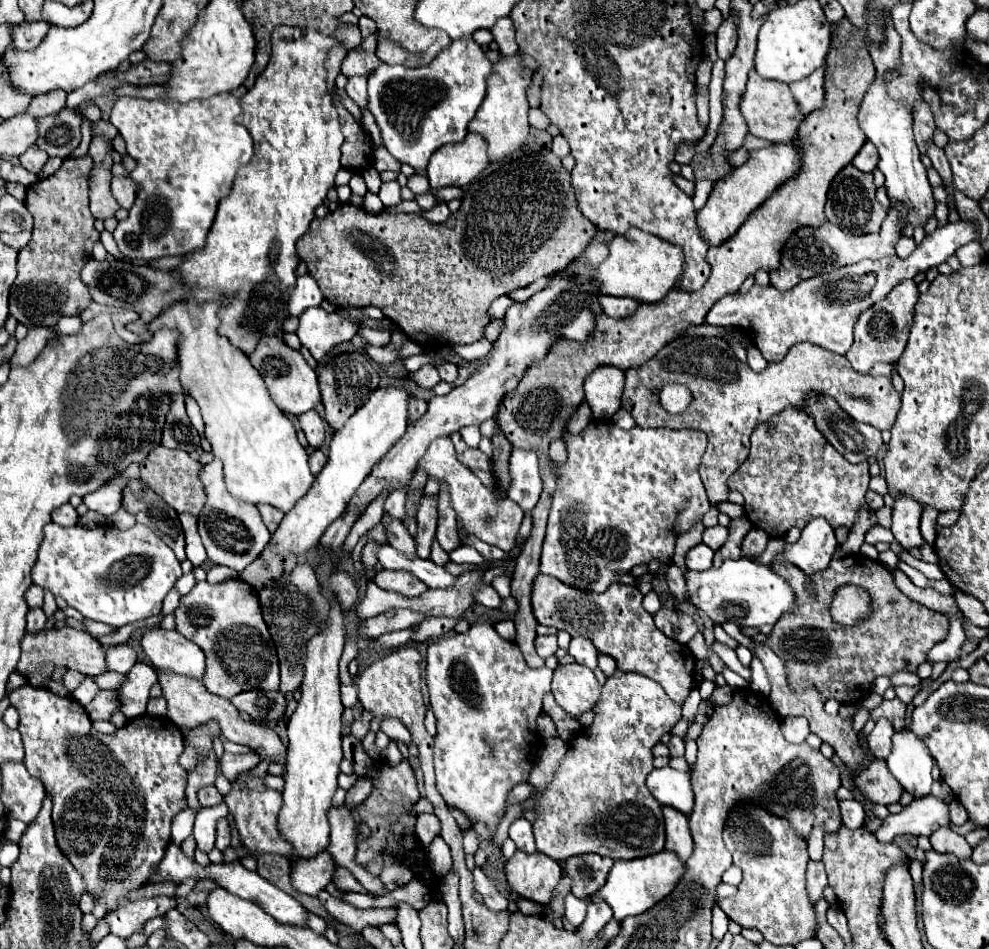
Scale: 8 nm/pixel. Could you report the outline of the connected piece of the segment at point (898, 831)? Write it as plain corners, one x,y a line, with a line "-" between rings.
928,795
922,799
914,799
908,807
904,807
898,815
888,815
884,825
876,831
878,841
892,843
896,835
930,835
938,827
950,827
950,809
948,803

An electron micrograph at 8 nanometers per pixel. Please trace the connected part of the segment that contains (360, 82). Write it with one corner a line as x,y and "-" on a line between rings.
356,75
348,79
346,93
358,103
358,107
366,107
366,77

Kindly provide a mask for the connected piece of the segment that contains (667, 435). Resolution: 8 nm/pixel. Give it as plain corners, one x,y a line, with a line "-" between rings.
596,419
582,433
568,433
562,439
568,449
568,459
564,463
554,463
556,491
542,545
540,573
556,577
580,591
604,593
636,565
650,563
652,559
670,563
676,537
688,531
694,521
702,519
710,507
698,475
698,465
708,443
706,435
692,429
672,431
634,427
624,431
612,421

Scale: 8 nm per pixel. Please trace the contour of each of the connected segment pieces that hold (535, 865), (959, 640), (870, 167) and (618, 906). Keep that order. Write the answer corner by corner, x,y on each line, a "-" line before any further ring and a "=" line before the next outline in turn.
516,851
506,861
504,871
512,891
518,897
526,897
542,905
550,903
552,891
558,885
558,879
562,877
560,863
538,851
530,855
=
950,617
950,635
928,652
927,660
931,663
940,661
949,663
958,660
965,639
966,635
960,621
956,617
=
866,141
864,147
858,151
858,155
854,157
852,165
858,167
860,171
864,171
864,173
874,171
876,165
878,165
878,151
876,151
876,147
870,141
=
660,851
656,855
648,855
632,861
616,861
614,867
610,869
610,875
604,887
594,895
590,895
586,901
596,901
596,899
606,901
614,911
614,919
622,921
624,917
640,915
650,907
654,907
658,901
662,901
674,889
682,871
684,871
684,865
670,851

